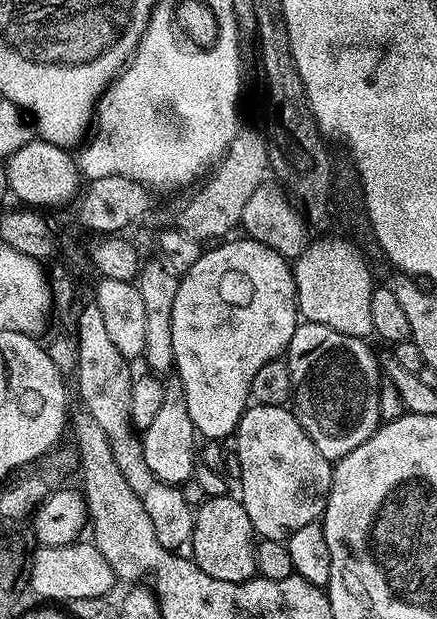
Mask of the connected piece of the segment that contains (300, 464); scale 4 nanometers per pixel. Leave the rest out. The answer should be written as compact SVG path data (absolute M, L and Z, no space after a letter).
M252 404L244 409L239 418L239 428L233 434L234 441L235 453L239 456L239 485L243 488L241 500L249 515L249 523L260 538L286 542L293 531L322 518L331 490L333 465L324 459L317 447L313 447L313 441L290 408L282 405Z

